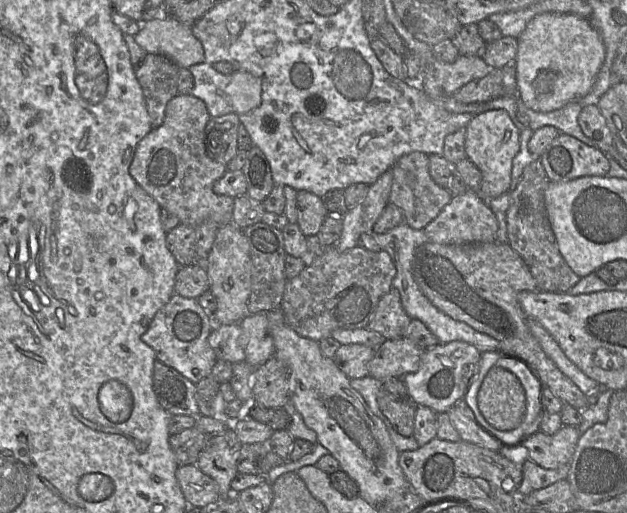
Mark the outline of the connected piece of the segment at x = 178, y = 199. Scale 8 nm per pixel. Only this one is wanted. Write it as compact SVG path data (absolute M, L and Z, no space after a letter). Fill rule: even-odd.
M178 93L166 105L165 117L161 126L152 129L136 146L129 174L159 205L177 216L180 223L193 228L204 221L214 221L218 226L233 223L234 198L218 195L213 191L214 183L227 171L221 164L205 152L204 131L210 115L205 103L191 94Z

